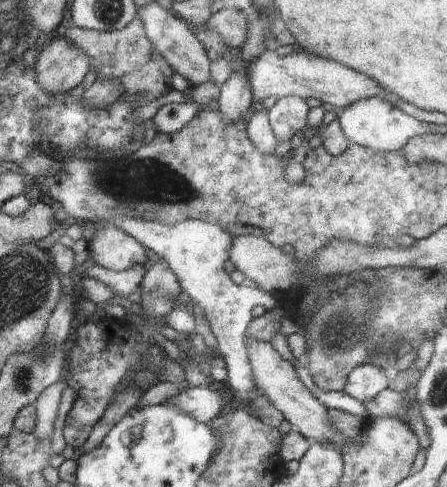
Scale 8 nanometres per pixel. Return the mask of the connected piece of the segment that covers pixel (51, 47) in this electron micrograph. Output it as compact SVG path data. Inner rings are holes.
M67 33L63 37L55 37L43 49L36 64L41 83L55 97L69 95L70 91L79 87L87 79L87 72L91 67L85 51L81 51L66 37Z

